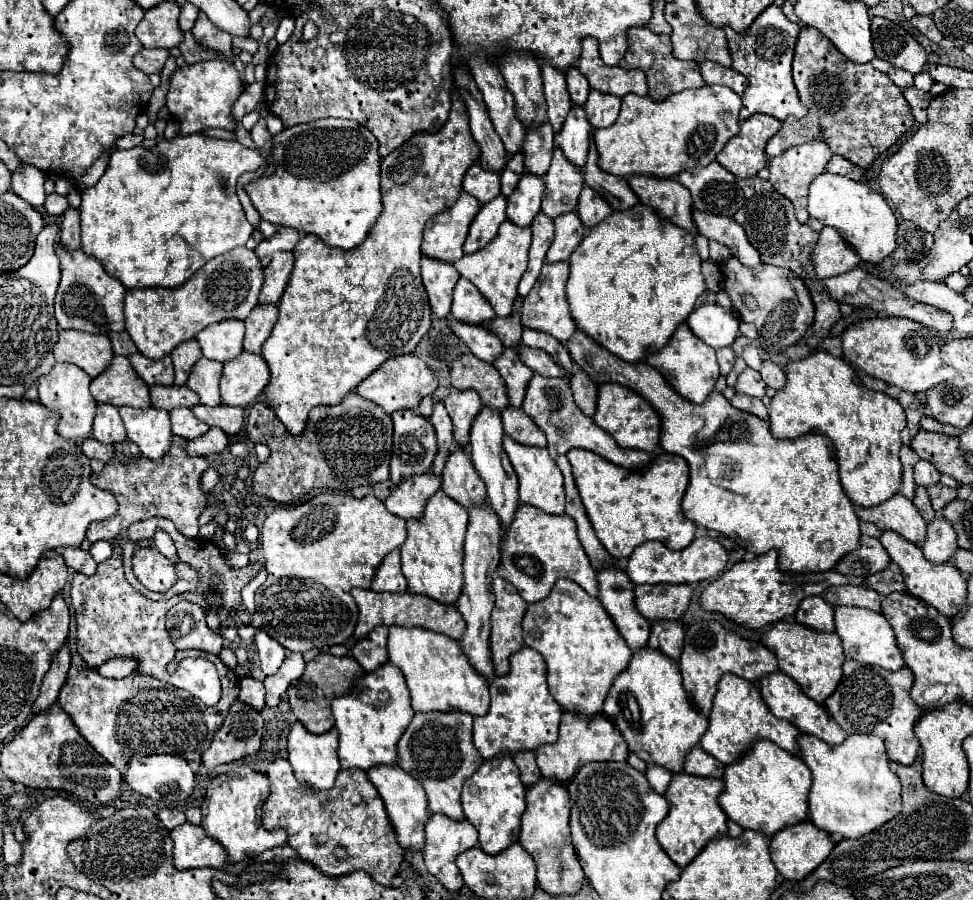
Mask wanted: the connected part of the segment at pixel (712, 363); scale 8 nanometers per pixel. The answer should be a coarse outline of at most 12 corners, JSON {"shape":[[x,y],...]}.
{"shape":[[682,324],[646,360],[686,400],[706,402],[718,380],[714,348]]}

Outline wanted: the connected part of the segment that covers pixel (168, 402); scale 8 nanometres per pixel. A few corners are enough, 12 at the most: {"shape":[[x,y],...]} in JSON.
{"shape":[[152,386],[152,406],[194,408],[198,396],[188,386]]}

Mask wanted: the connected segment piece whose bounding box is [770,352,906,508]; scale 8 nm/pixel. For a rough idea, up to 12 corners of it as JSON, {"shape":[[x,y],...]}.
{"shape":[[844,358],[786,366],[772,436],[836,446],[862,508],[902,484],[904,408]]}

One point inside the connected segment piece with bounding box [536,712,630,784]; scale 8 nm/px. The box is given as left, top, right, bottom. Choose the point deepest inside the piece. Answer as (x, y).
(582, 740)

